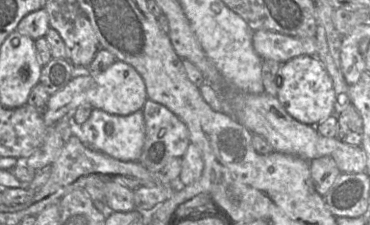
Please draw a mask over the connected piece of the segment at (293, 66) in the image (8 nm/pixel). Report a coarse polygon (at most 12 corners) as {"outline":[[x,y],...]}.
{"outline":[[316,56],[283,63],[276,98],[297,121],[334,114],[332,80]]}

